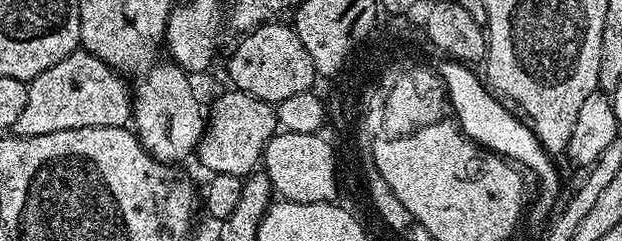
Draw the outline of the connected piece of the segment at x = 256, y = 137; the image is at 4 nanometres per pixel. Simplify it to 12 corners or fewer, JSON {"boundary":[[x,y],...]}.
{"boundary":[[227,89],[197,156],[246,177],[280,130],[272,104]]}

